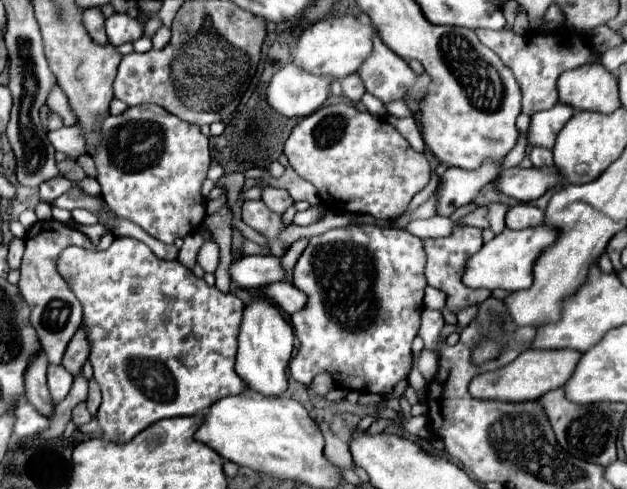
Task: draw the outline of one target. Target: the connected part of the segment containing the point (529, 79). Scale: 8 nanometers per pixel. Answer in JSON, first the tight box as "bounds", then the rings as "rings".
{"bounds":[475,28,599,116],"rings":[[[477,28],[475,34],[481,44],[491,48],[503,60],[503,64],[507,68],[511,68],[515,80],[521,86],[523,114],[527,114],[527,116],[553,108],[557,104],[557,86],[555,86],[557,78],[567,70],[593,62],[599,54],[585,36],[571,32],[567,28],[553,30],[551,34],[545,34],[545,36],[537,34],[537,32],[517,36],[513,32],[505,32],[505,30],[497,32],[497,30],[485,30],[485,28]]]}

